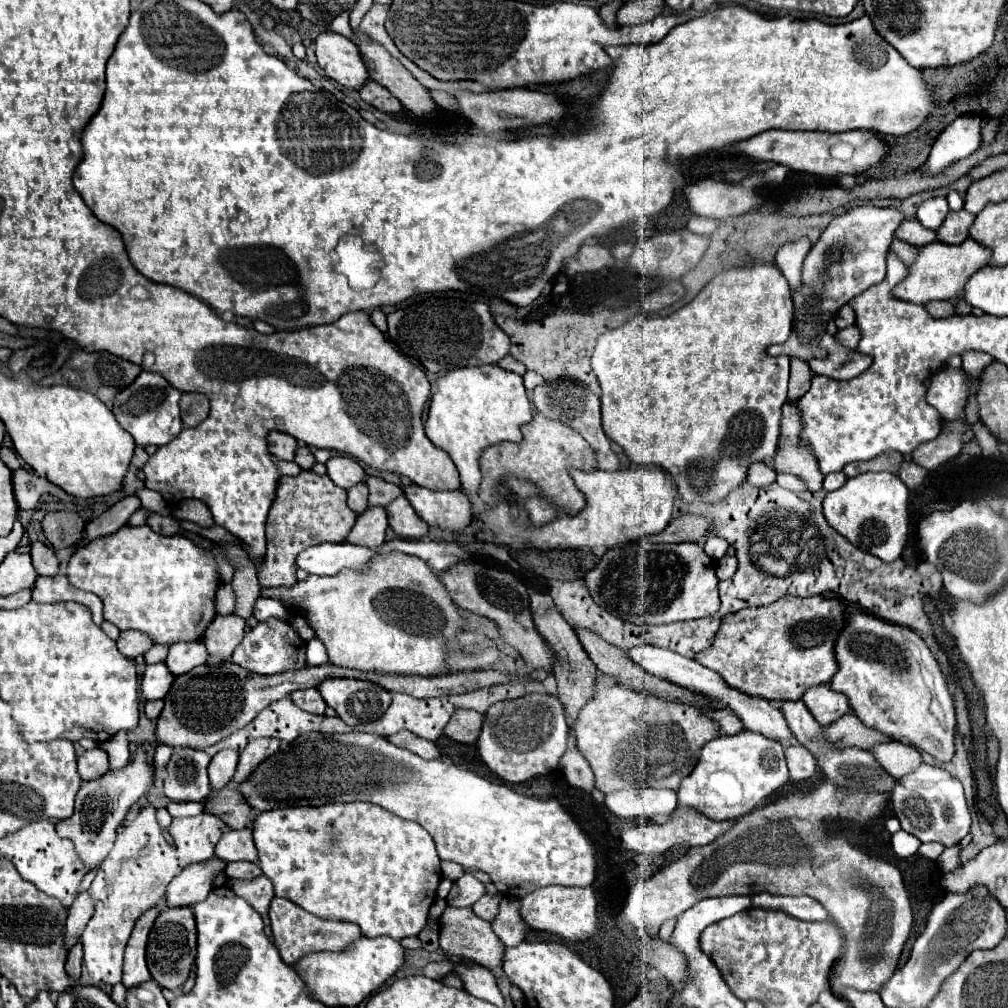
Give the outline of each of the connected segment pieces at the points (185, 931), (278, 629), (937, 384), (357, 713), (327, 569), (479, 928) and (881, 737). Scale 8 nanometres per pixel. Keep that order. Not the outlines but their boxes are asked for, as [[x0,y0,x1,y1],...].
[[146,908,196,990],[232,620,306,676],[926,366,968,420],[318,676,392,726],[296,542,376,576],[438,906,504,968],[824,714,892,750]]

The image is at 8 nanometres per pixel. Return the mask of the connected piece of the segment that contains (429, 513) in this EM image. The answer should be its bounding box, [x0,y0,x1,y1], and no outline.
[406,484,472,530]

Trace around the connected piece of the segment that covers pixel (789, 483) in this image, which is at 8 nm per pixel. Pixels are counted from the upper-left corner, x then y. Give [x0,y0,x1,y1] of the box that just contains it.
[776,472,808,492]

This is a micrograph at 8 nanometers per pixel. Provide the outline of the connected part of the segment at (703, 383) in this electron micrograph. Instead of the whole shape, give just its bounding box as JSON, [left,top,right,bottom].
[592,262,794,502]

